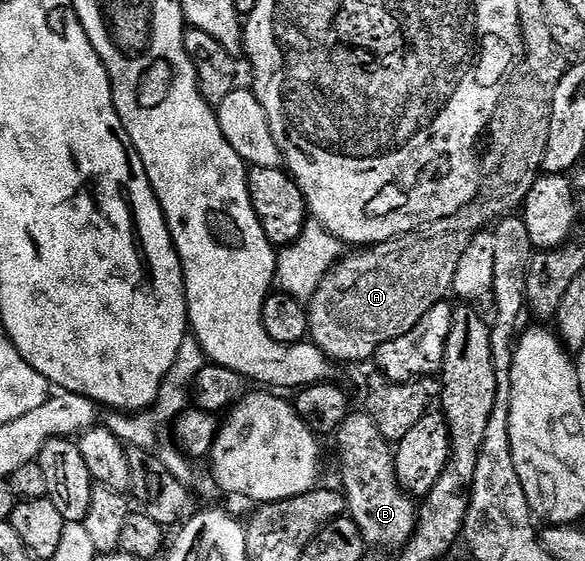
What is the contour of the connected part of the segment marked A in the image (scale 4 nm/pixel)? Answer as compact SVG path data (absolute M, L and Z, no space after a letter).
M543 38L536 39L532 43L532 48L519 60L518 66L509 74L504 88L504 96L500 99L498 109L494 109L494 117L488 122L488 130L486 132L486 143L488 139L488 152L483 152L482 162L480 164L480 178L482 182L479 184L479 195L472 203L469 203L463 211L459 211L457 215L451 215L445 219L439 219L432 224L421 227L419 231L408 231L405 235L397 235L394 239L387 239L385 243L365 246L363 249L356 249L351 253L345 254L331 269L326 273L326 277L322 277L322 281L318 285L318 289L310 302L307 304L308 313L308 335L310 336L311 346L315 350L320 351L329 360L340 363L360 363L363 359L371 360L375 356L376 349L382 346L386 341L394 341L398 337L402 337L406 333L410 333L414 329L414 325L418 325L422 321L422 317L426 317L426 313L430 313L430 309L434 309L434 305L445 302L449 298L452 290L452 282L454 281L454 273L458 271L458 261L462 259L462 253L466 253L466 245L470 245L470 241L485 230L489 225L495 224L497 220L503 219L505 216L511 216L523 204L524 198L530 193L530 189L534 185L534 181L540 178L544 165L544 158L548 152L548 142L550 141L550 119L551 106L554 104L555 87L562 81L566 70L566 63L558 54L555 47L549 45Z

